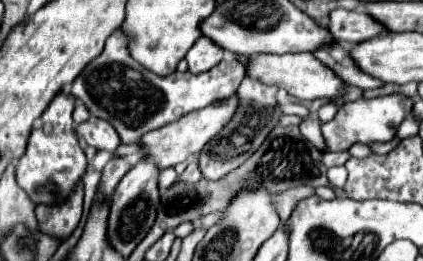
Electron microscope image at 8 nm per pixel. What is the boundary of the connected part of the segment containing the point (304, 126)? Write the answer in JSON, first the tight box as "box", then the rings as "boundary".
{"box":[299,119,325,151],"boundary":[[[303,119],[303,123],[301,123],[299,129],[303,131],[303,137],[305,137],[307,141],[311,141],[319,151],[325,151],[325,141],[323,141],[319,123],[313,123],[313,121],[309,121],[309,119]]]}

